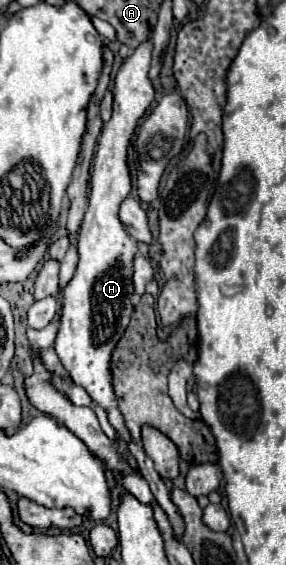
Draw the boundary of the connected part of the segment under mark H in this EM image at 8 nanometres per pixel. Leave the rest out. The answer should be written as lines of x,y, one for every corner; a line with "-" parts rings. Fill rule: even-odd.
151,42
133,50
133,54
123,62
115,78
115,100
113,100
113,116
103,124
99,148
93,158
91,172
91,194
89,206
85,210
79,234
77,234
77,270
75,276
63,288
63,308
55,338
55,352
69,374
69,380
77,386
83,386
92,401
107,412
109,424
115,428
117,436
127,444
131,456
135,458
141,474
145,476
157,504
169,518
173,534
181,540
185,532
185,522
179,508
173,504
167,486
161,476
153,468
153,460
145,454
145,450
133,442
123,416
117,406
117,398
111,384
111,356
115,344
121,340
127,330
133,314
133,258
137,256
137,242
127,234
121,218
119,206
131,194
131,174
127,166
127,146
137,128
139,118
145,114
149,104
153,102
153,86
147,78
149,62
151,62

